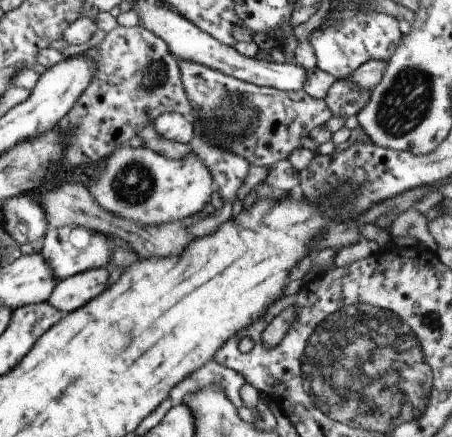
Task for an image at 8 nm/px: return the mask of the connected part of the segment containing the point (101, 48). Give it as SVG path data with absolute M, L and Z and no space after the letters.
M124 20L112 32L107 32L104 40L98 46L88 48L83 54L92 58L96 72L90 86L86 87L82 96L76 100L76 104L59 122L62 142L66 142L64 162L67 164L75 166L94 163L96 165L96 162L102 162L114 150L127 146L142 128L146 128L148 122L155 122L156 118L161 117L164 113L182 114L193 123L193 106L182 84L178 59L174 53L170 52L168 45L161 38L152 34L152 31L142 24L132 20Z

